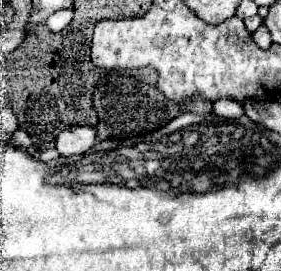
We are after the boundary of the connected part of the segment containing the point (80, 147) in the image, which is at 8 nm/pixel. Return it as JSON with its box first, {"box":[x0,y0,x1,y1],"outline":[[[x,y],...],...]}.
{"box":[57,126,97,156],"outline":[[[69,126],[57,138],[57,150],[61,156],[83,156],[97,142],[97,134],[89,126]]]}

